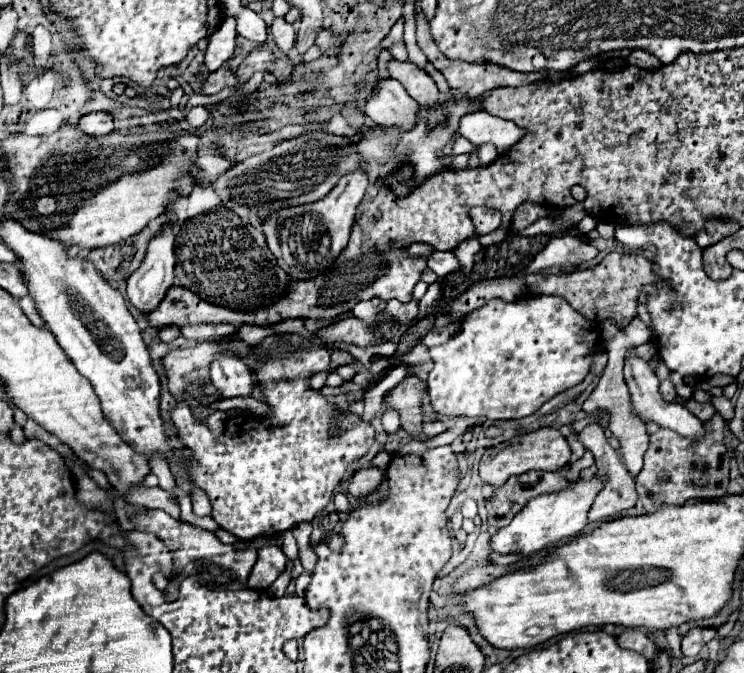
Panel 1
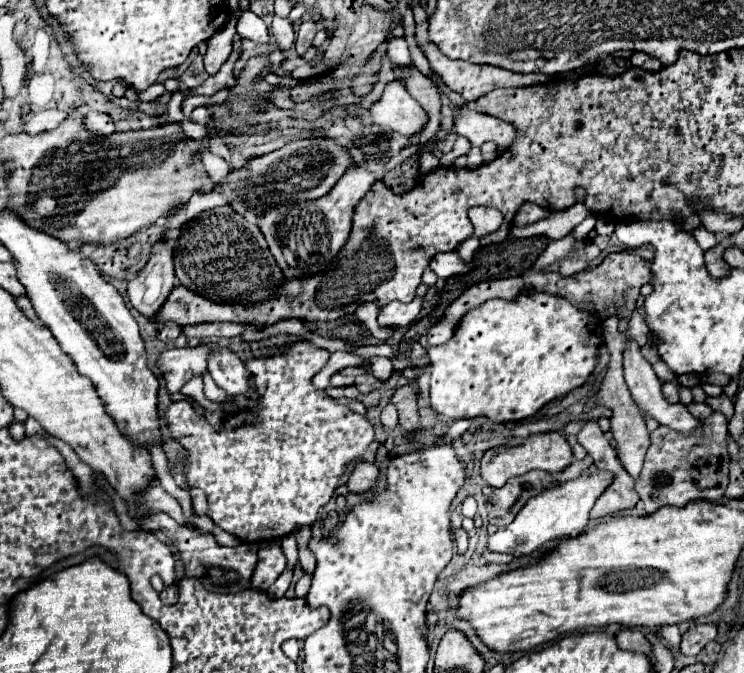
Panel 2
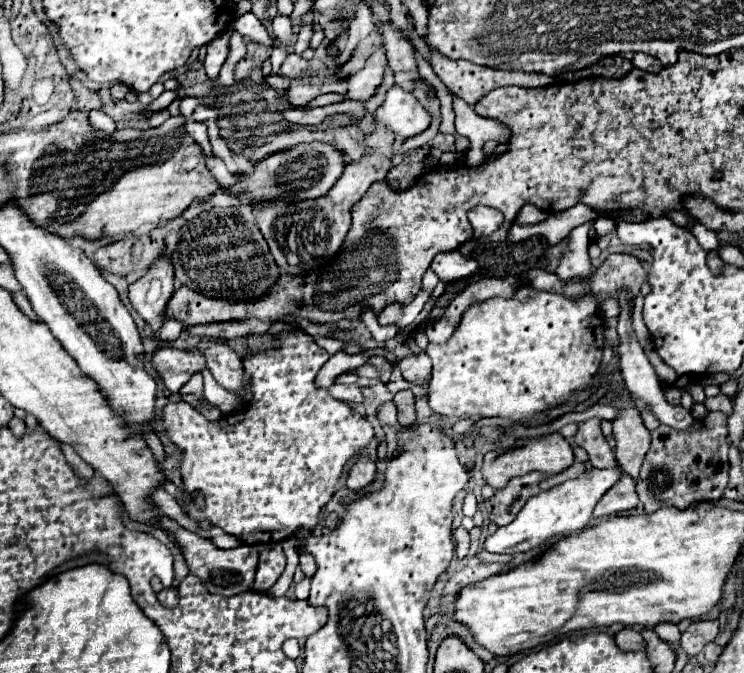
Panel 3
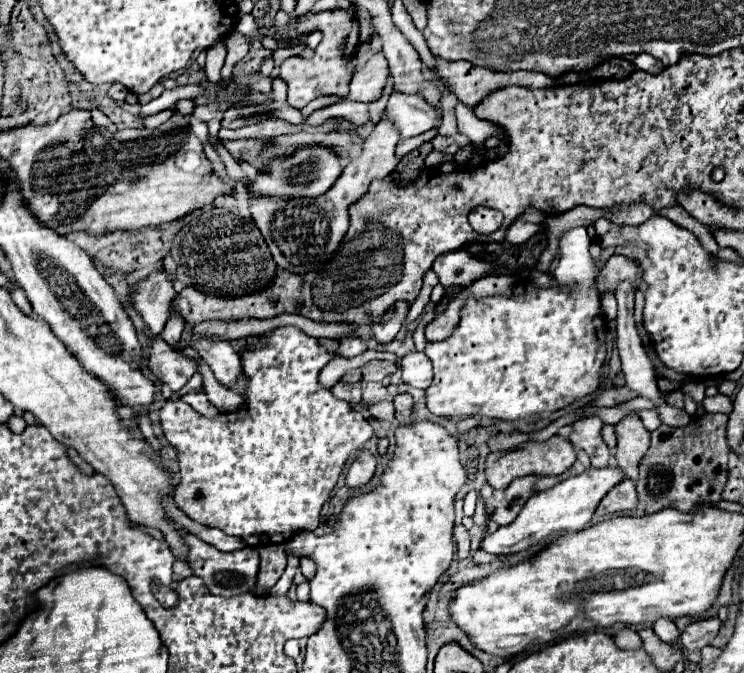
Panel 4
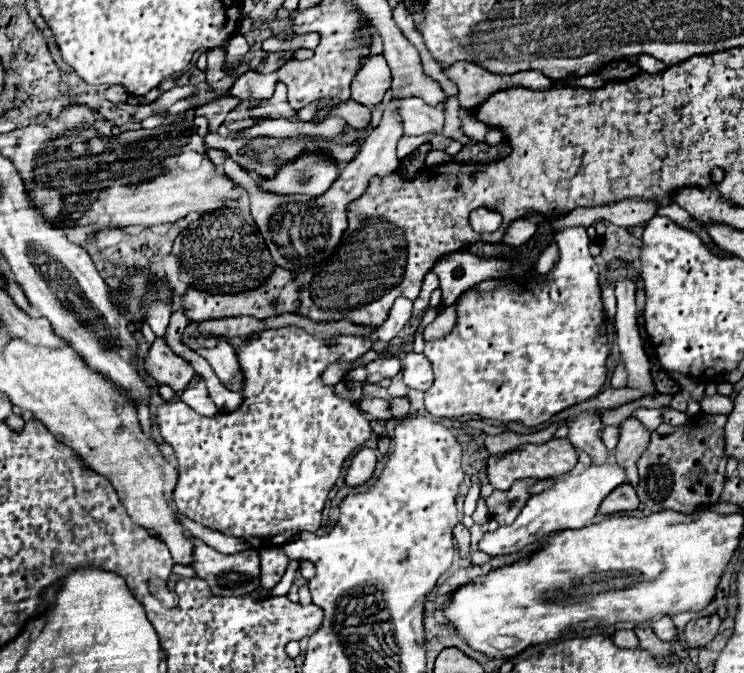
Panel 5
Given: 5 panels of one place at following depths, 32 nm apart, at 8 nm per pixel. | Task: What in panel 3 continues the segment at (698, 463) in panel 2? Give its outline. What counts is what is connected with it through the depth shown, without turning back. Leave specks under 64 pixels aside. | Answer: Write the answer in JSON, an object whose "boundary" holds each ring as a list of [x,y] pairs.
{"boundary":[[[710,412],[690,430],[676,432],[668,426],[658,426],[652,432],[652,446],[644,458],[636,492],[646,512],[656,512],[662,506],[688,508],[696,502],[716,502],[722,498],[728,484],[728,416]]]}

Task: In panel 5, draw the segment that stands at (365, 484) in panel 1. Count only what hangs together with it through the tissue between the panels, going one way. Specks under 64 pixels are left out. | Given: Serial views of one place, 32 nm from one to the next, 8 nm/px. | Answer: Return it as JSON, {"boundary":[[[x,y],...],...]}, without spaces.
{"boundary":[[[360,448],[346,472],[346,484],[348,486],[366,484],[372,478],[374,468],[376,468],[376,454],[370,448]]]}

